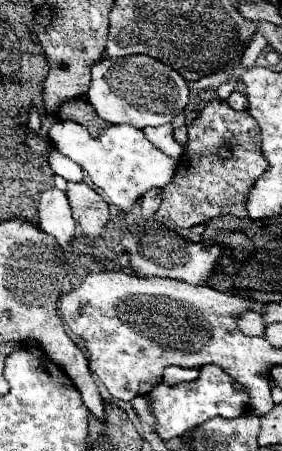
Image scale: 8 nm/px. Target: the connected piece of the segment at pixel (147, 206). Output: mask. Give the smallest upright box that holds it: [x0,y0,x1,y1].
[140,188,160,220]

